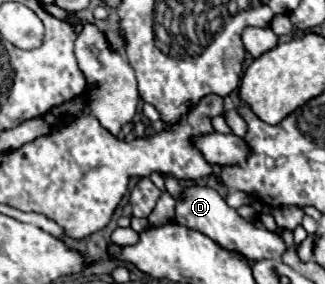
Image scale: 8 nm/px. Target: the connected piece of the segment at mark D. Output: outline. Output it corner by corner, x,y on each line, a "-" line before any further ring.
186,185
176,199
176,223
200,231
208,235
214,243
218,243
222,249
238,253
244,257
244,261
260,261
260,259
280,259
284,253
284,241
280,235
254,227
250,221
242,219
236,209
228,207
228,203
214,191
212,187
202,187
202,185

